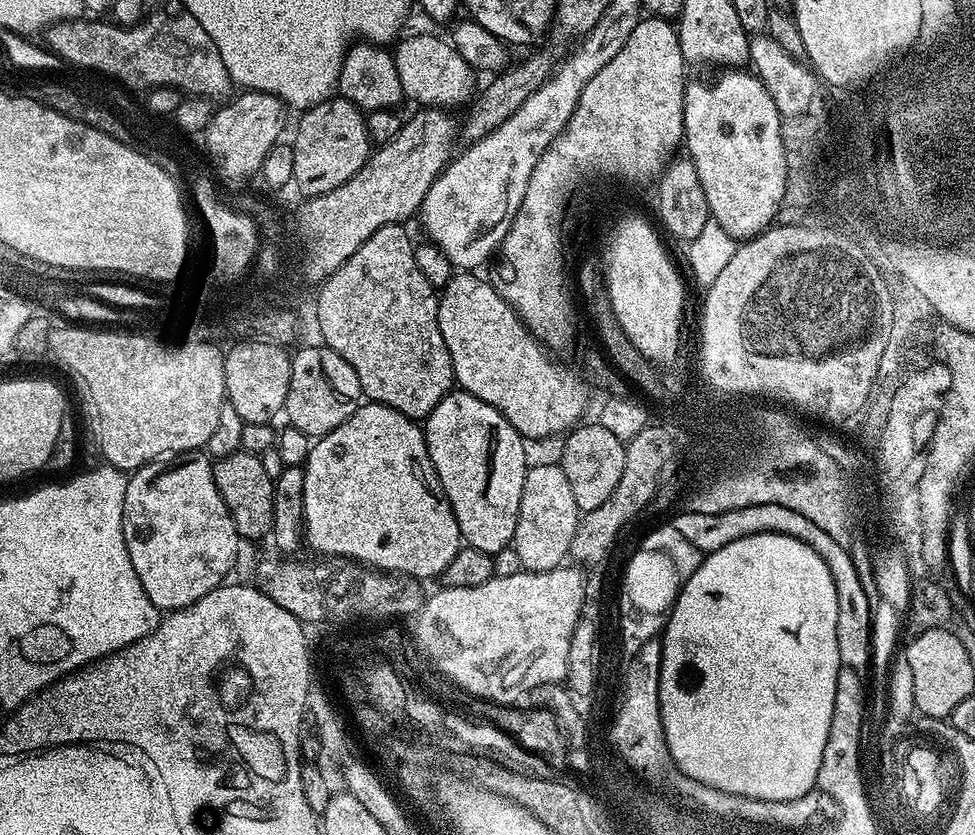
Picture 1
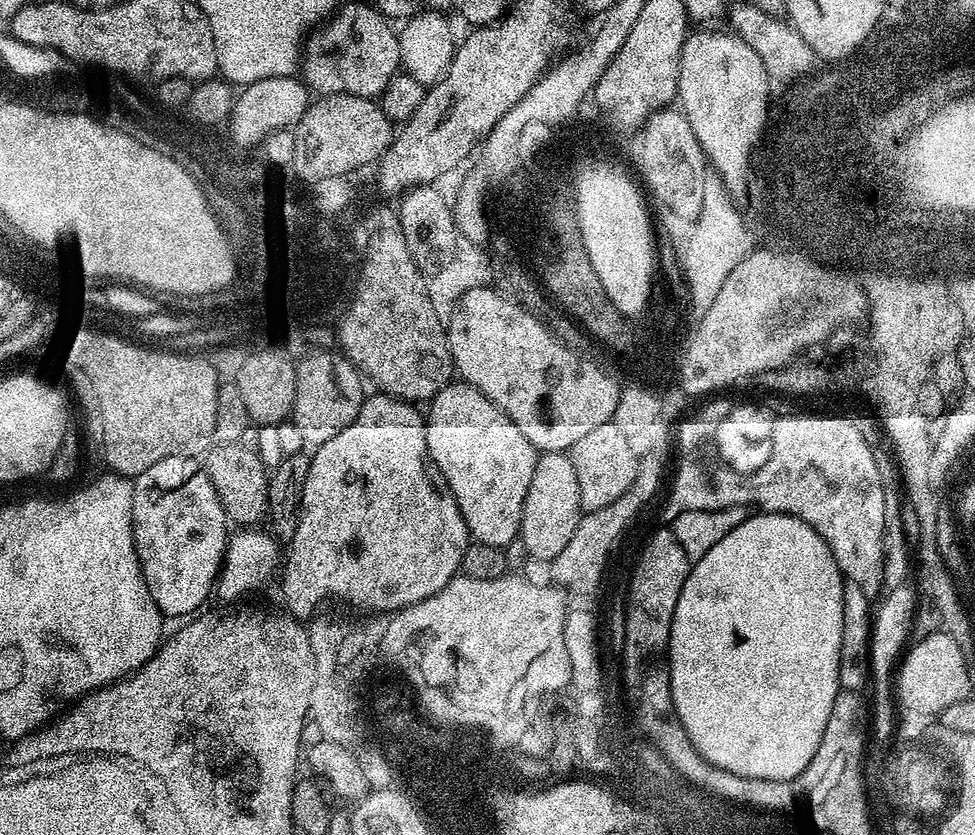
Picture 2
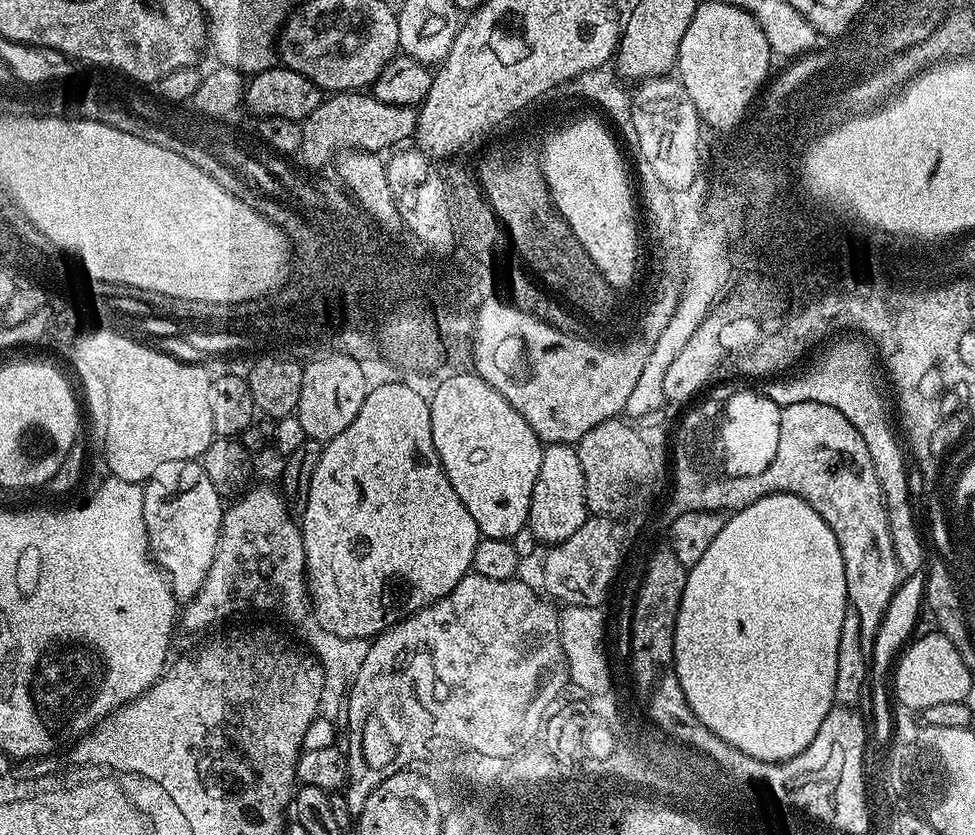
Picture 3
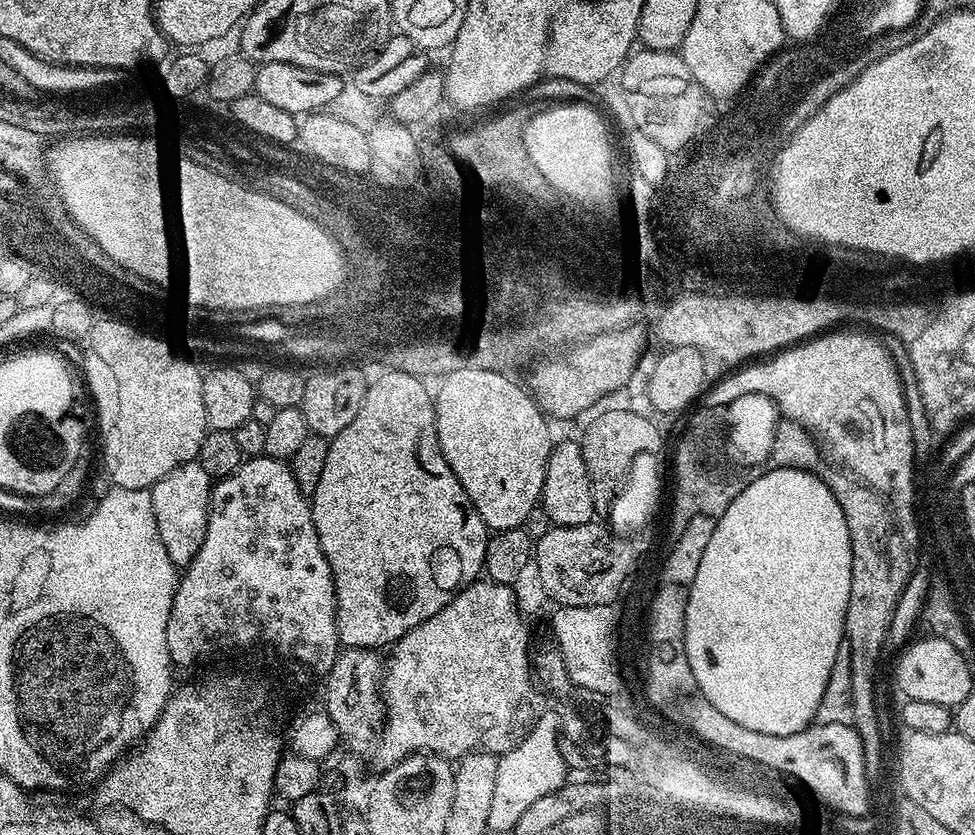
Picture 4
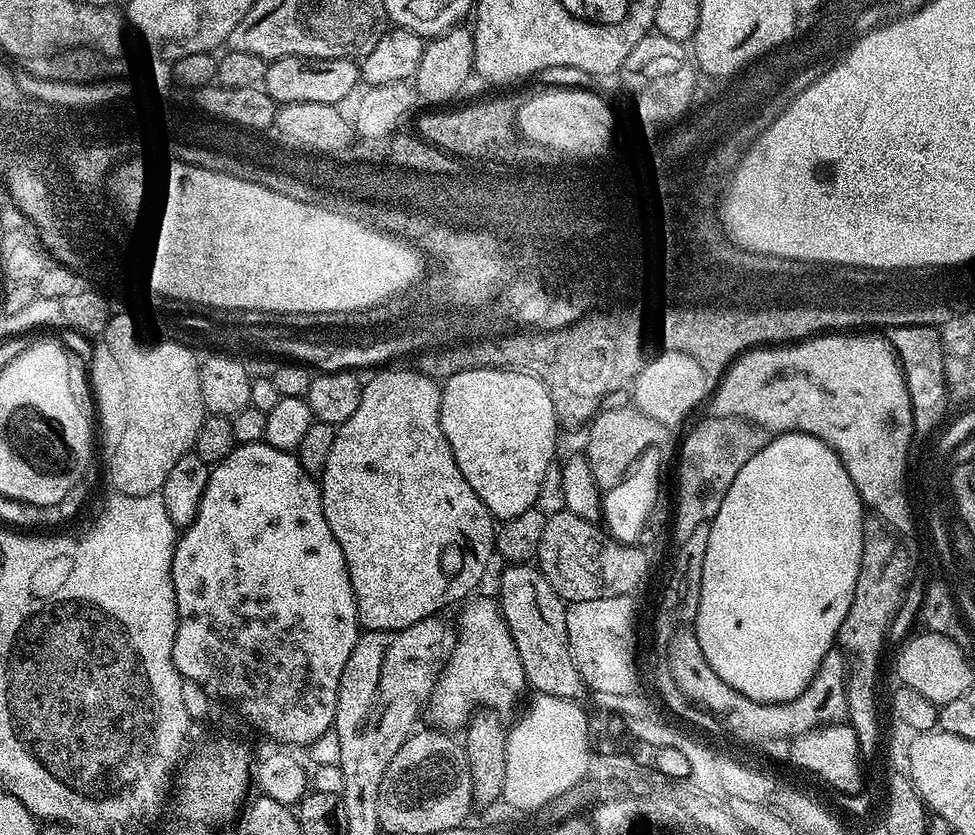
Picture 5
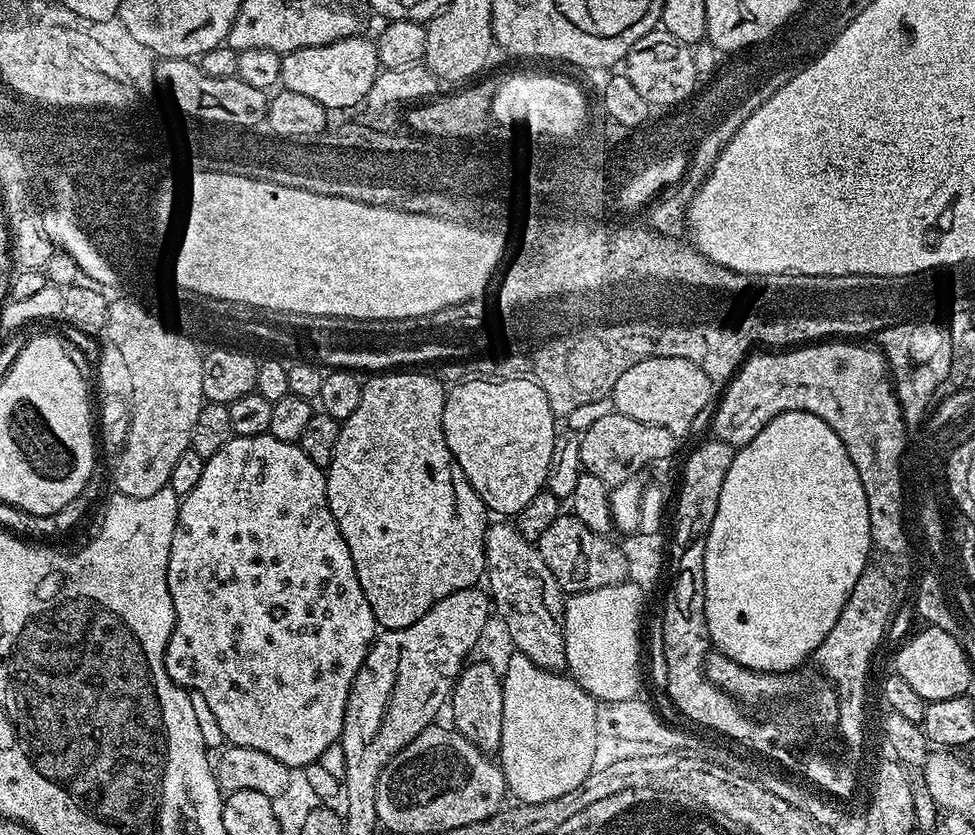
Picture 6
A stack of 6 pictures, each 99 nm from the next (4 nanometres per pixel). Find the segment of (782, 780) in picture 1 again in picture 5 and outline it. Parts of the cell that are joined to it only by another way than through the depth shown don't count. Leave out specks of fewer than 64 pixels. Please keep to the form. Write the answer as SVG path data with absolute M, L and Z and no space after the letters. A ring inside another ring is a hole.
M780 432L773 435L763 448L750 458L750 462L746 462L746 466L742 466L742 470L738 470L738 474L734 478L734 482L730 486L730 490L726 490L726 498L722 498L722 502L718 506L718 514L713 518L711 524L708 525L708 533L710 534L710 542L706 542L706 562L702 564L702 590L701 596L698 598L698 608L694 623L695 634L700 647L701 654L705 662L708 664L714 674L729 685L729 687L742 693L746 698L750 698L758 704L784 704L787 700L798 698L798 694L802 694L802 690L806 690L806 686L814 678L814 674L818 670L818 666L828 660L828 651L837 643L838 633L842 622L846 618L846 614L850 610L850 602L854 602L854 586L858 582L858 570L862 562L862 546L864 545L864 530L866 527L866 509L864 503L860 500L858 490L854 486L854 482L850 482L850 474L846 470L846 466L842 466L842 462L838 458L835 450L827 445L826 442L820 440L816 436L808 433L800 432Z

